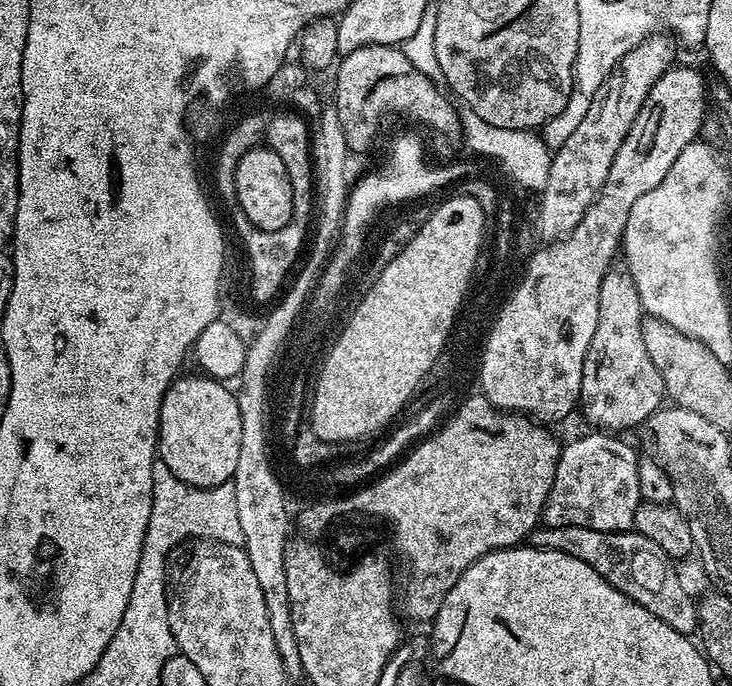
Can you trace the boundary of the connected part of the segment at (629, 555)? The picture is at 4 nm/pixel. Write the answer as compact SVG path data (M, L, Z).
M540 526L532 533L530 544L533 548L545 548L562 554L570 554L570 558L578 558L594 566L594 570L598 570L598 574L602 574L602 578L606 578L610 586L614 586L619 592L626 594L634 602L638 602L638 606L646 606L646 610L650 610L654 618L662 618L666 626L685 634L697 631L700 622L696 613L698 600L695 595L692 597L688 593L687 586L680 581L680 576L676 573L677 561L668 556L666 550L662 550L662 546L650 542L650 538L646 538L641 532L635 530L603 532L602 530L586 530L586 526L558 526L557 528Z

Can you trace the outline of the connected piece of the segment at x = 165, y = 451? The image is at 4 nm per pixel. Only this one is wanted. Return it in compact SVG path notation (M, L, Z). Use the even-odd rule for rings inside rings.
M207 374L197 375L181 375L166 390L164 401L160 403L158 456L182 483L191 488L213 488L231 481L234 470L238 468L238 450L245 447L246 441L242 438L242 414L239 413L237 393L219 379Z

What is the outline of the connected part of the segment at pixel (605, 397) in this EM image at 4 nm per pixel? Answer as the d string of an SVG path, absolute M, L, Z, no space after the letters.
M624 262L612 263L606 270L606 278L602 278L602 290L598 290L598 326L594 330L594 338L590 338L590 350L586 350L582 366L579 407L582 412L584 408L584 416L592 423L593 429L620 434L623 428L636 428L639 424L641 427L665 403L662 374L658 374L658 366L650 362L650 354L646 352L646 338L642 336L645 319L644 303L640 301L638 286L634 286L634 274Z

